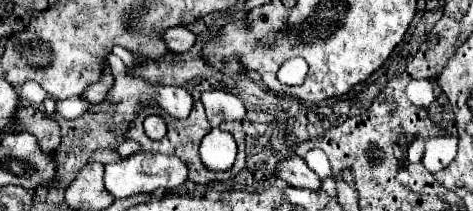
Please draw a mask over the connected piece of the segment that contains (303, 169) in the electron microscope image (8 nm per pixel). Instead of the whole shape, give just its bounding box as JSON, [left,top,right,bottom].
[278,156,322,190]

